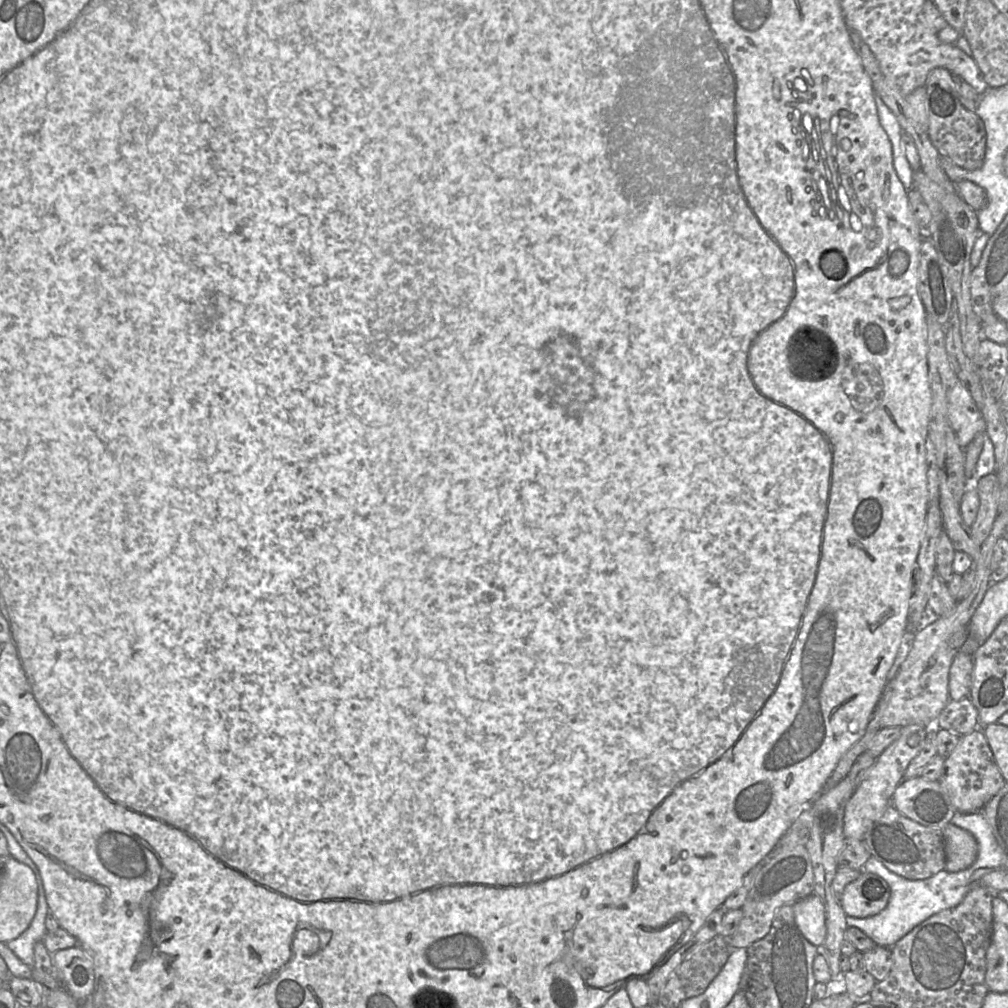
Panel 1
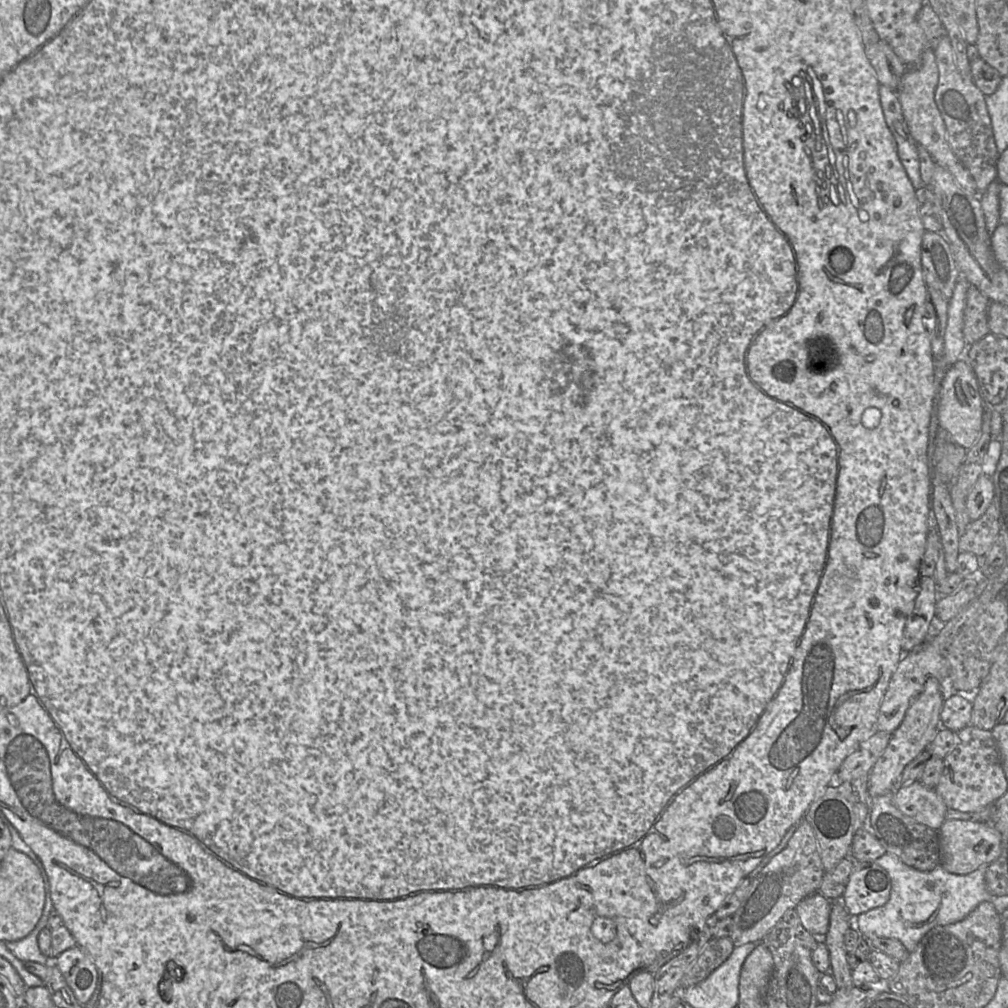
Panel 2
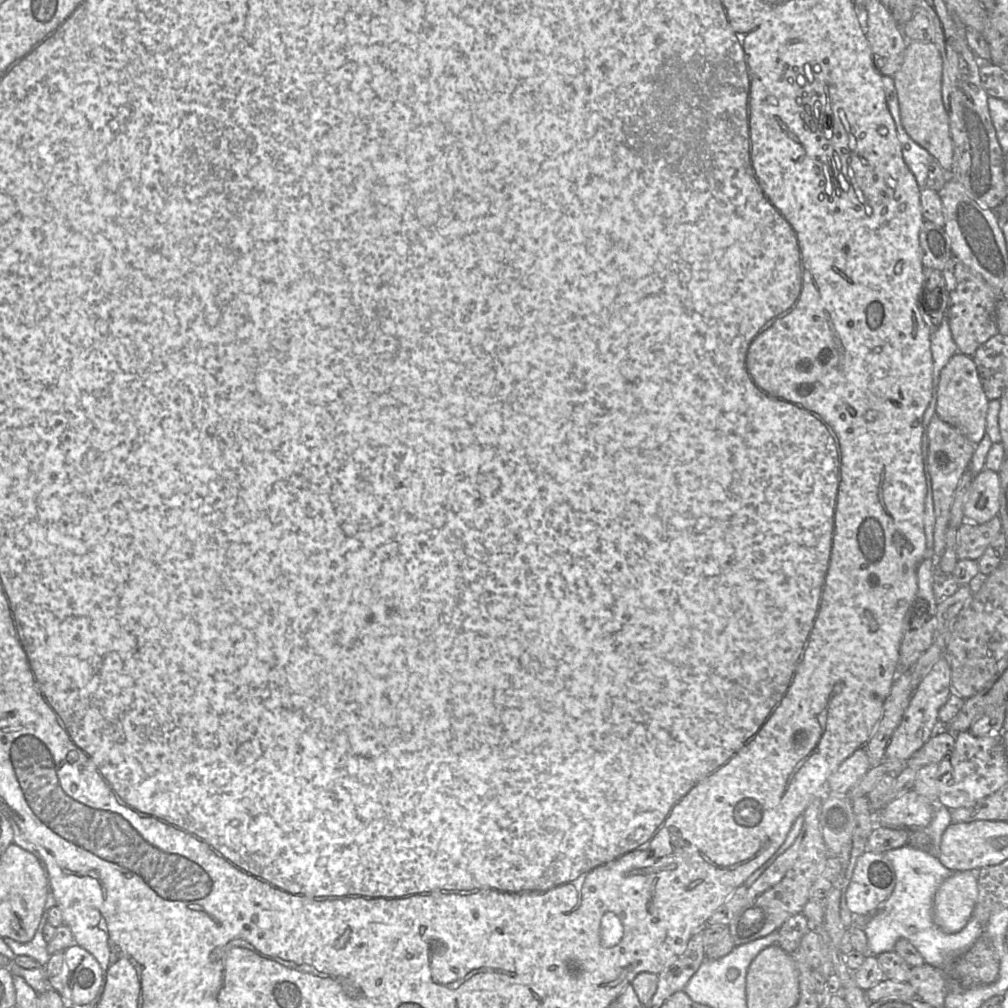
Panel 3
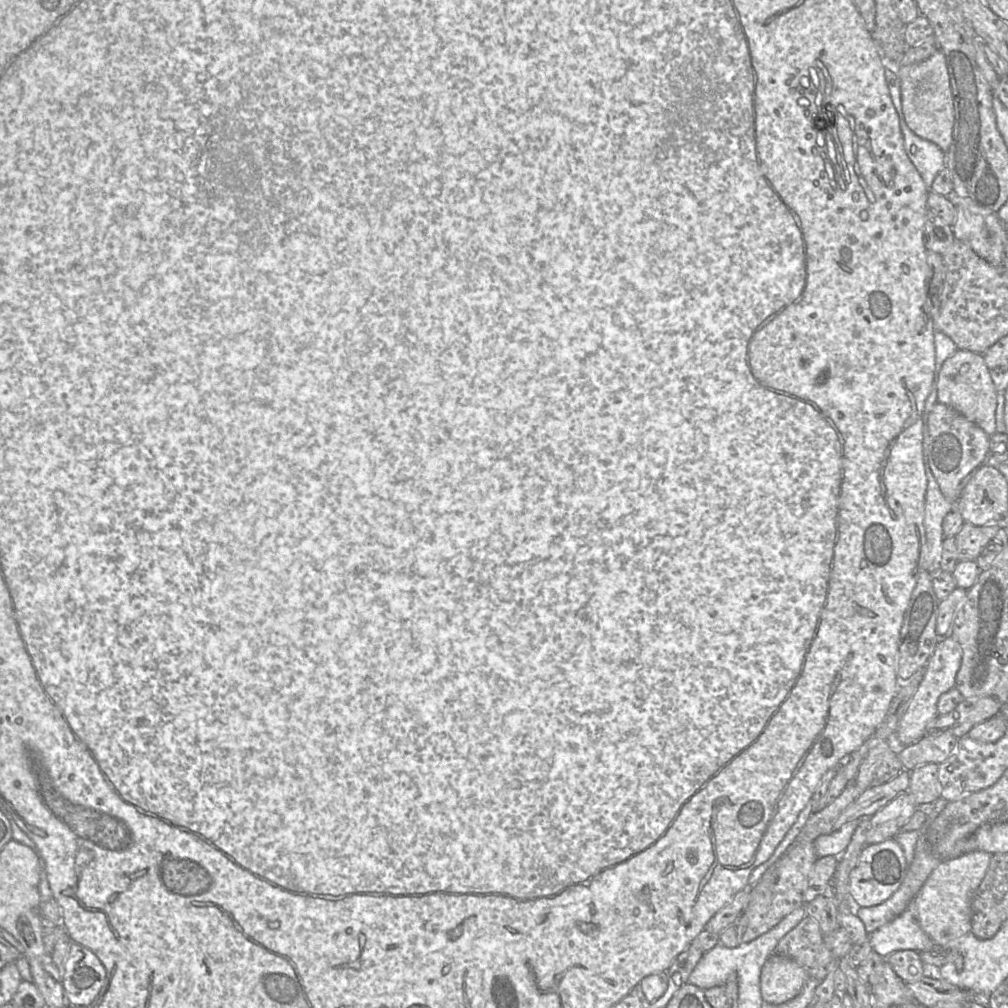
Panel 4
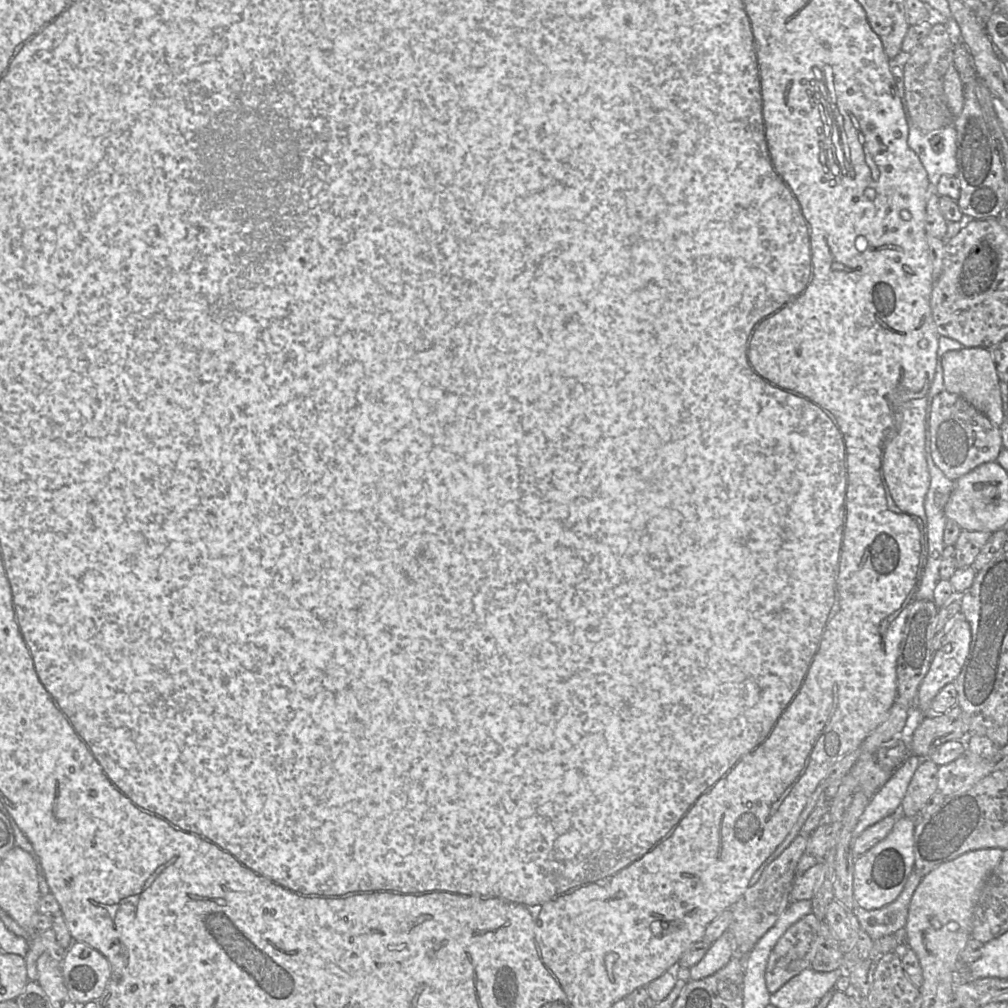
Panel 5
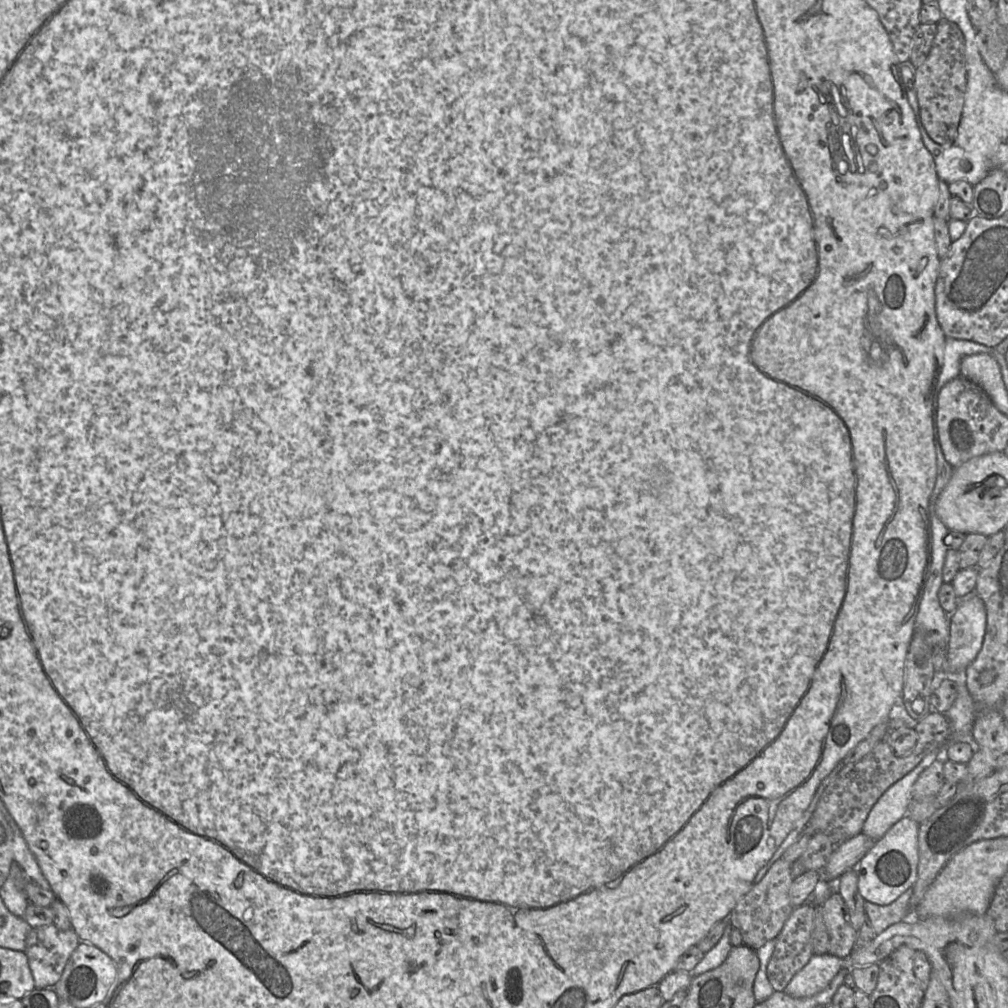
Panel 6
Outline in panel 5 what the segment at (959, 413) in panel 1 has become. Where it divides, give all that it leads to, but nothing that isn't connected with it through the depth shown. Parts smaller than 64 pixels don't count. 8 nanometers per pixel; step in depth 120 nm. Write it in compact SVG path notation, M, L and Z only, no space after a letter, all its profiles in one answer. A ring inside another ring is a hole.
M963 347L947 352L942 360L945 390L959 395L998 427L1004 421L1000 380L991 350L983 347Z

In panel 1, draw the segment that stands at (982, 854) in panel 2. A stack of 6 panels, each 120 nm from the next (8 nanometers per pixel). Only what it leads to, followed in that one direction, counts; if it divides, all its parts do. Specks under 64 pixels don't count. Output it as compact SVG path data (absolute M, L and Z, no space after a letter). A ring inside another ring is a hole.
M951 822L942 829L945 850L945 869L959 872L969 868L976 860L978 845L974 836Z

